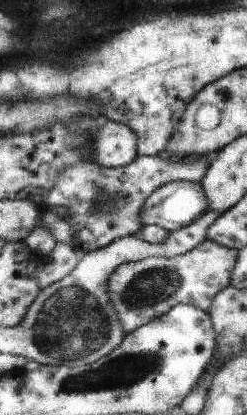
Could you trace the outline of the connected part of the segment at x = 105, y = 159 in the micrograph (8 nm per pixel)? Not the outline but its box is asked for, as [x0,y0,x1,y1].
[92,120,137,168]

